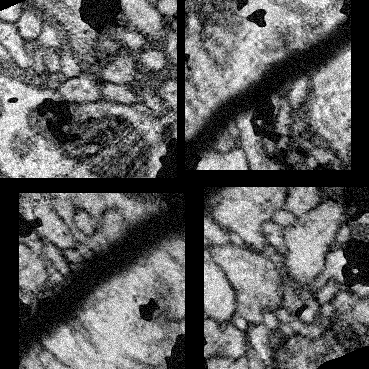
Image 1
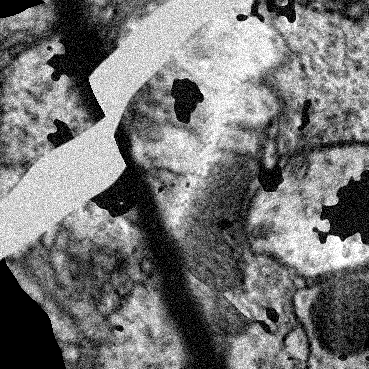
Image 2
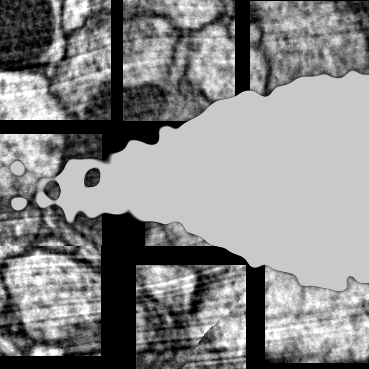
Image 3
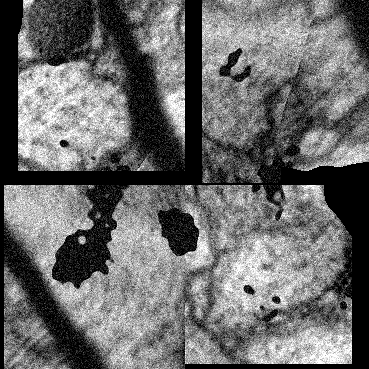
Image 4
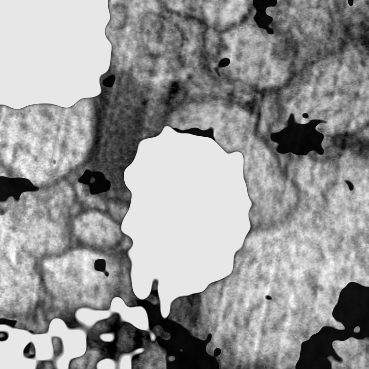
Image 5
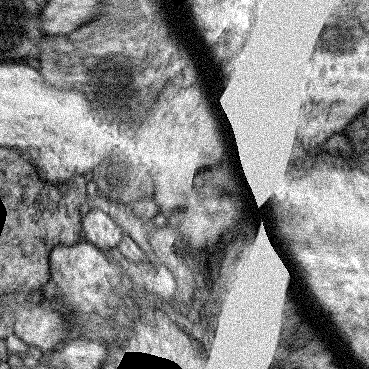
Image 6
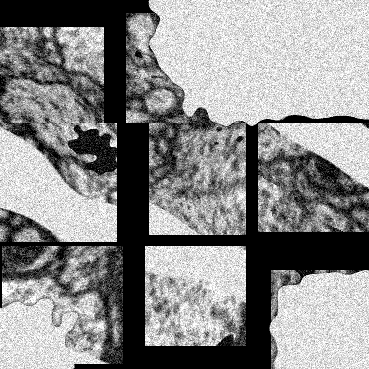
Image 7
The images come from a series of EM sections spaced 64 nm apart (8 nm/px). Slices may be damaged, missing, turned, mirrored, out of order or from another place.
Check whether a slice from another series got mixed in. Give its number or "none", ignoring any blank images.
1

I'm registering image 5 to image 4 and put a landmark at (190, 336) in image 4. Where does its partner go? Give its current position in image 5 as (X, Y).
(255, 145)

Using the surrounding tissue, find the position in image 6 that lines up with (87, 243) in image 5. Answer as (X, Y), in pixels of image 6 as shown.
(91, 240)

